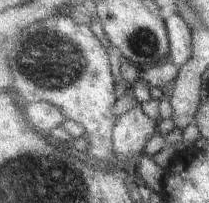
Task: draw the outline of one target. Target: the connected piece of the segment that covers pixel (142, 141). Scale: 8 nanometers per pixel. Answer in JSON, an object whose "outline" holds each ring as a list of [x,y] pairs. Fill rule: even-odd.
{"outline":[[[143,103],[119,117],[115,129],[115,152],[118,164],[136,165],[137,158],[158,131],[157,121],[144,113]]]}

